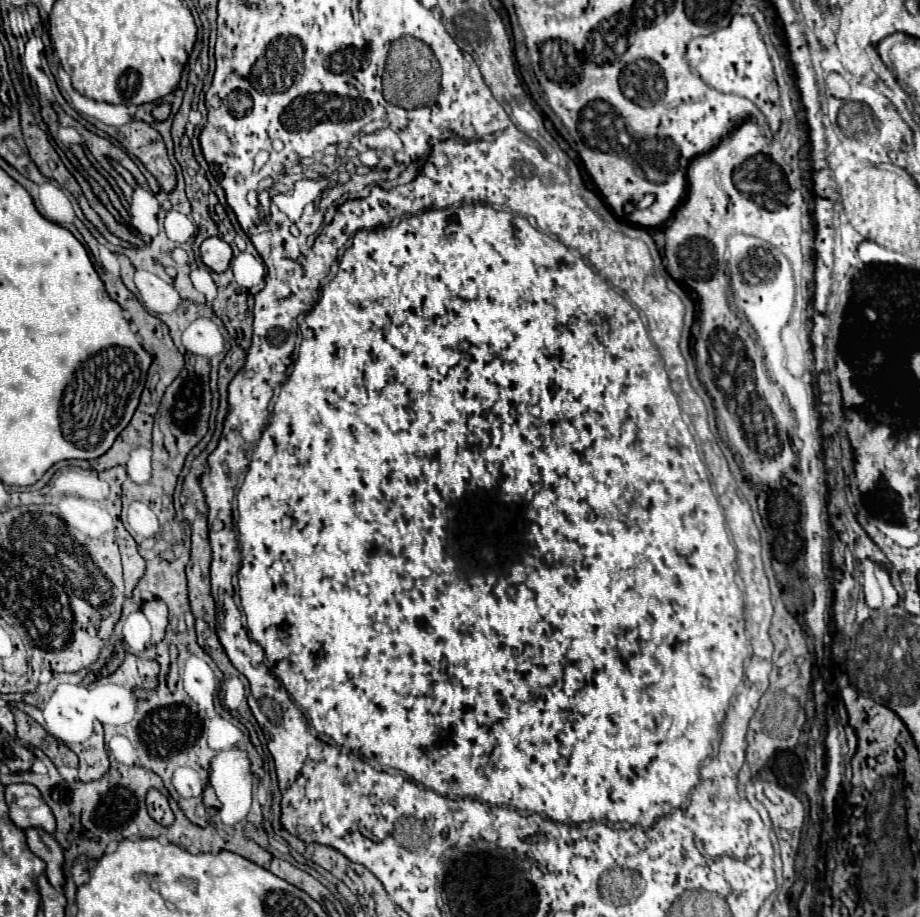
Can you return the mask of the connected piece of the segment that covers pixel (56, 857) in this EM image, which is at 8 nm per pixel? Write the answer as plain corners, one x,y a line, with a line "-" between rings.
28,828
26,830
26,842
28,848
46,862
46,876
54,888
64,886
66,876
64,876
64,854
60,844
54,840
52,834
38,830
38,828

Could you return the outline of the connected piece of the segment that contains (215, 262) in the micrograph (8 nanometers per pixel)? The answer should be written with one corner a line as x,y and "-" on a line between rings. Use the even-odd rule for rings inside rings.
206,238
200,246
200,258
214,272
224,272
232,260
232,248
222,238

